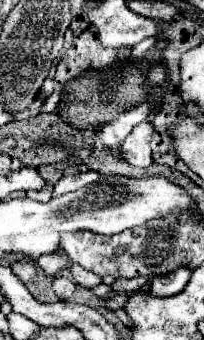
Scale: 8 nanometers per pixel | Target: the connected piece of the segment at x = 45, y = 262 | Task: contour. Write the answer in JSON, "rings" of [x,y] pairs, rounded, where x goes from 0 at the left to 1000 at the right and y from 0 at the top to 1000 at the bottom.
{"rings":[[[294,747],[196,753],[186,782],[216,794],[216,812],[225,812],[225,818],[275,818],[284,800],[304,800],[304,794],[343,794],[333,765],[324,765],[314,753],[294,753]]]}

